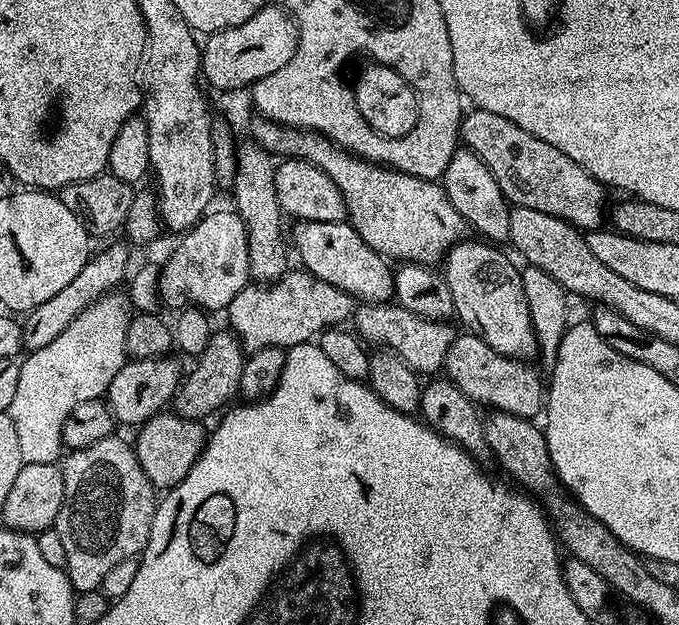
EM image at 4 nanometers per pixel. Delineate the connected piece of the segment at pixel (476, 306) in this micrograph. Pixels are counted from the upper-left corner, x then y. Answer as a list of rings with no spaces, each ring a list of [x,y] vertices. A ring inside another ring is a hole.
[[[465,238],[448,249],[442,264],[442,275],[453,295],[455,319],[460,319],[471,335],[482,338],[482,342],[498,350],[498,354],[527,361],[532,358],[528,356],[537,355],[538,349],[521,269],[506,253],[496,248],[499,247],[476,238]]]

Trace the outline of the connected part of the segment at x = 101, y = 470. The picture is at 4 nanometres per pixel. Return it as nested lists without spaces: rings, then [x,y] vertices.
[[[113,434],[85,448],[73,448],[62,460],[64,501],[62,510],[58,510],[54,527],[58,538],[62,538],[62,547],[66,549],[66,571],[77,593],[97,591],[106,573],[113,566],[118,566],[118,562],[139,557],[150,538],[158,492],[152,487],[150,478],[146,478],[136,457],[135,447],[129,441],[127,444],[119,440],[118,436]]]

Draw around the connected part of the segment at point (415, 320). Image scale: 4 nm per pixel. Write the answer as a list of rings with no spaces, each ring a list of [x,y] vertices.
[[[396,302],[361,303],[355,309],[355,320],[354,331],[361,340],[369,345],[376,344],[372,346],[383,346],[389,352],[397,352],[402,362],[406,362],[406,366],[410,366],[417,374],[439,373],[446,362],[446,354],[458,335],[457,329],[451,328],[451,323],[419,317],[418,314],[401,308]]]

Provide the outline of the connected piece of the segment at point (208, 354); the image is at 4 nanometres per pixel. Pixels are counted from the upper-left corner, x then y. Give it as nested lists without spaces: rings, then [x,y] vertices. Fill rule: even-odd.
[[[231,330],[224,332],[213,331],[206,342],[206,346],[195,357],[196,369],[183,377],[182,383],[174,397],[174,408],[179,415],[190,420],[199,421],[200,416],[208,416],[211,412],[219,413],[225,407],[224,403],[233,395],[239,393],[239,382],[242,377],[242,368],[245,362],[246,349],[241,344],[236,333]]]

